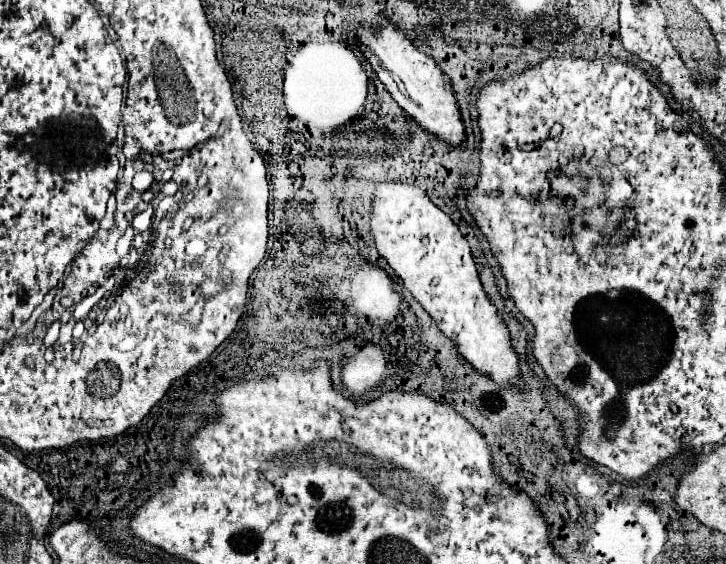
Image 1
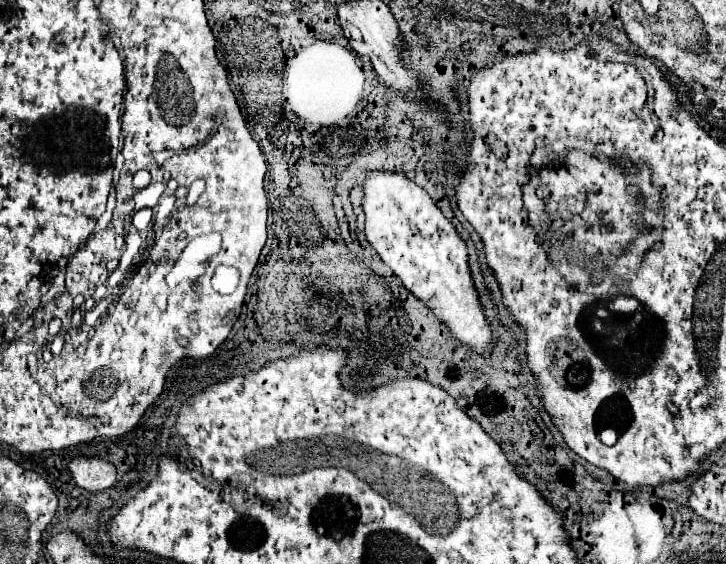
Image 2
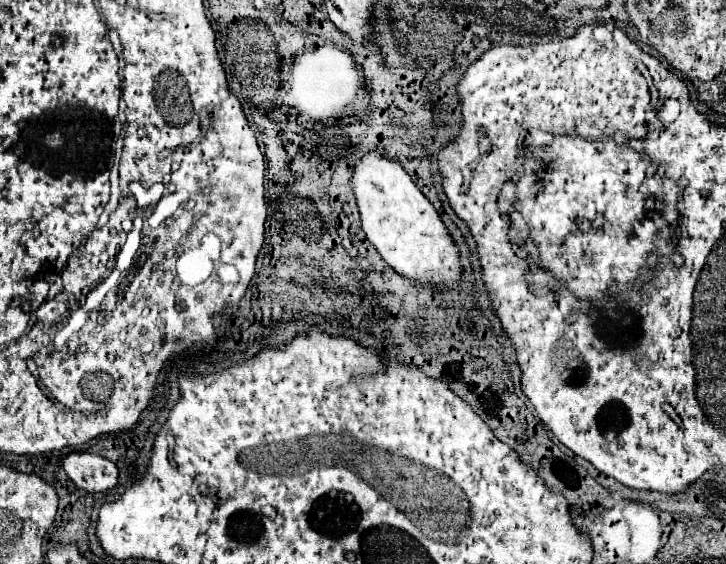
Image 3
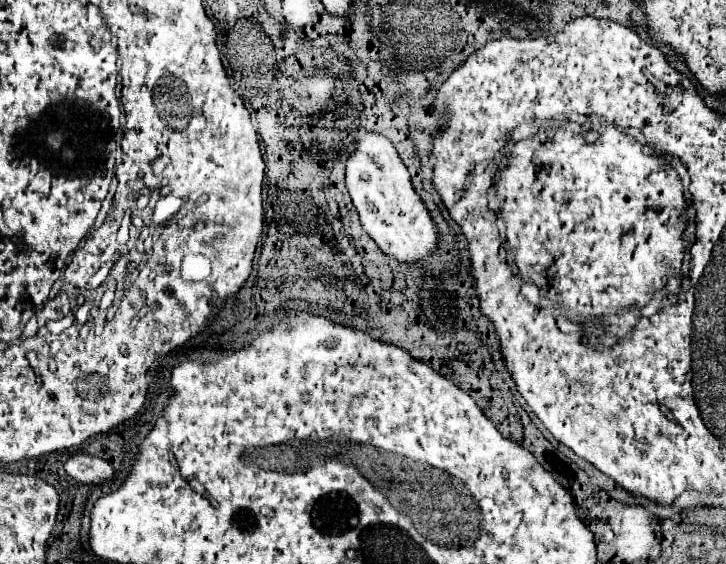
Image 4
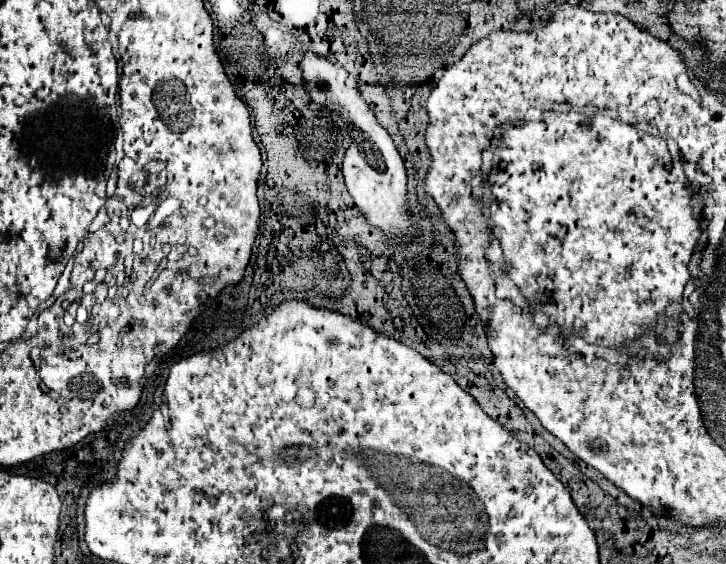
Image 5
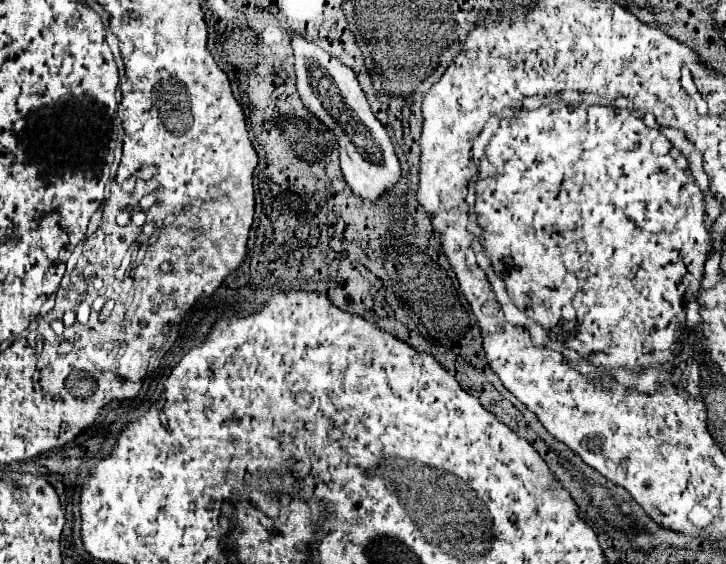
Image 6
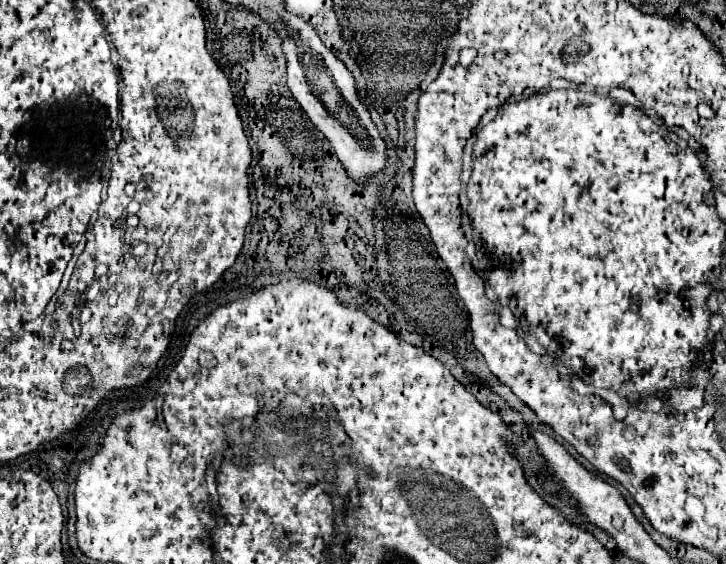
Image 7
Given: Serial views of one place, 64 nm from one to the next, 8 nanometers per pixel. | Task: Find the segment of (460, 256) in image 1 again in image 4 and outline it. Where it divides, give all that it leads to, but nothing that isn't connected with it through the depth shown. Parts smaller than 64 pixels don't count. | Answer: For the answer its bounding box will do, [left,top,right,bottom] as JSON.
[346,124,438,262]

